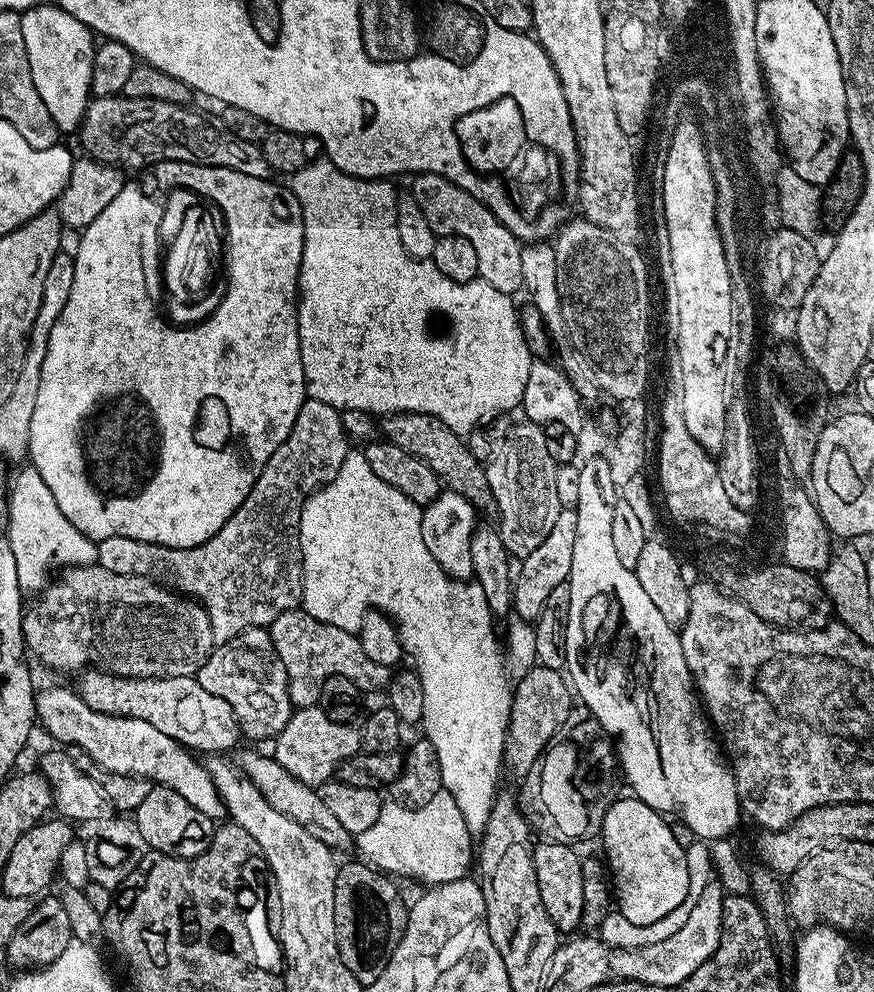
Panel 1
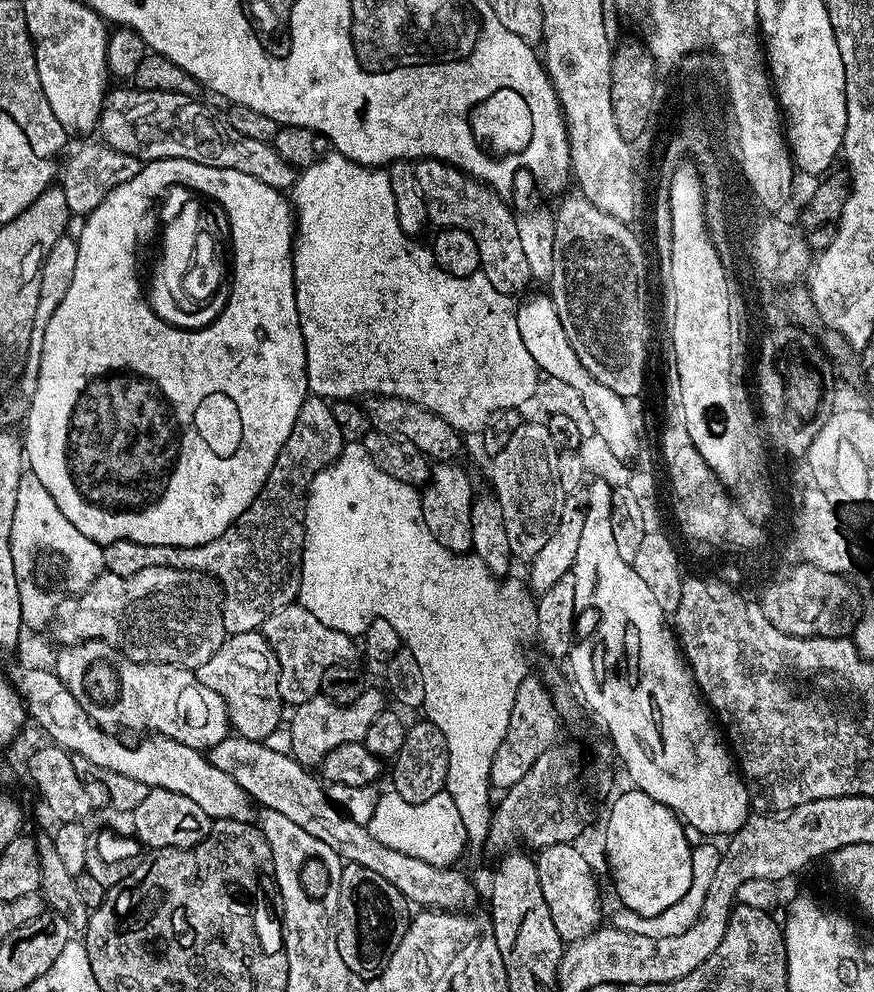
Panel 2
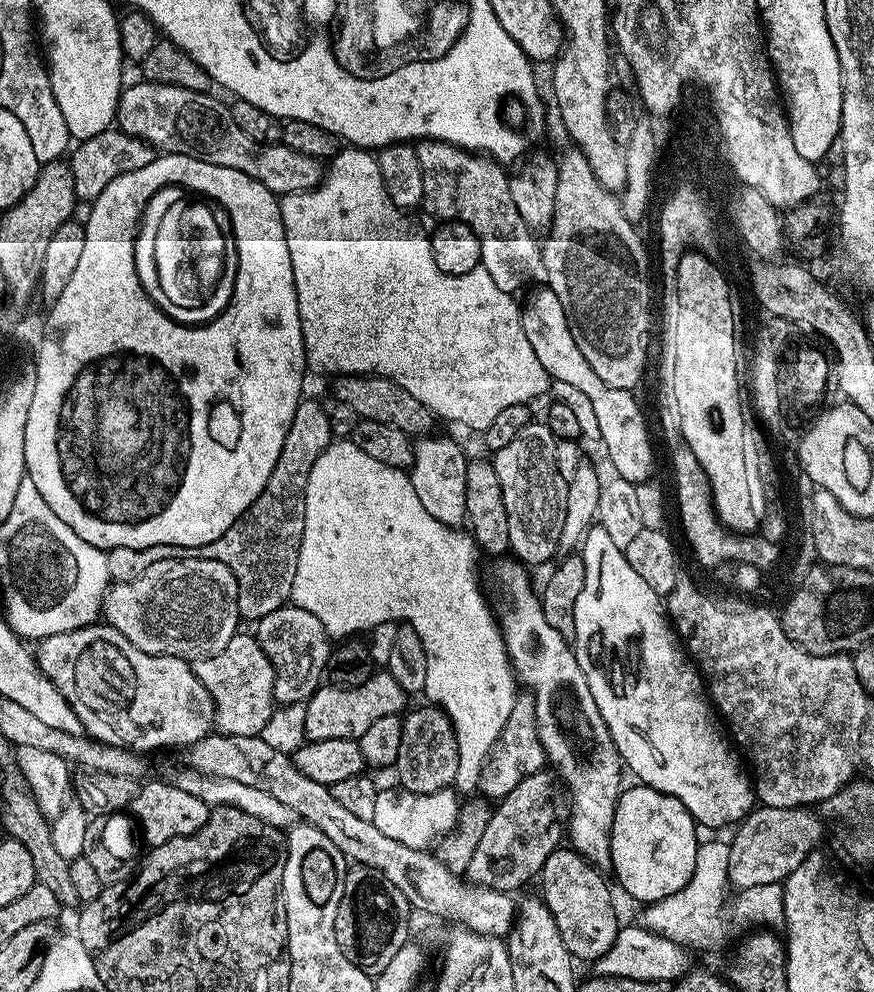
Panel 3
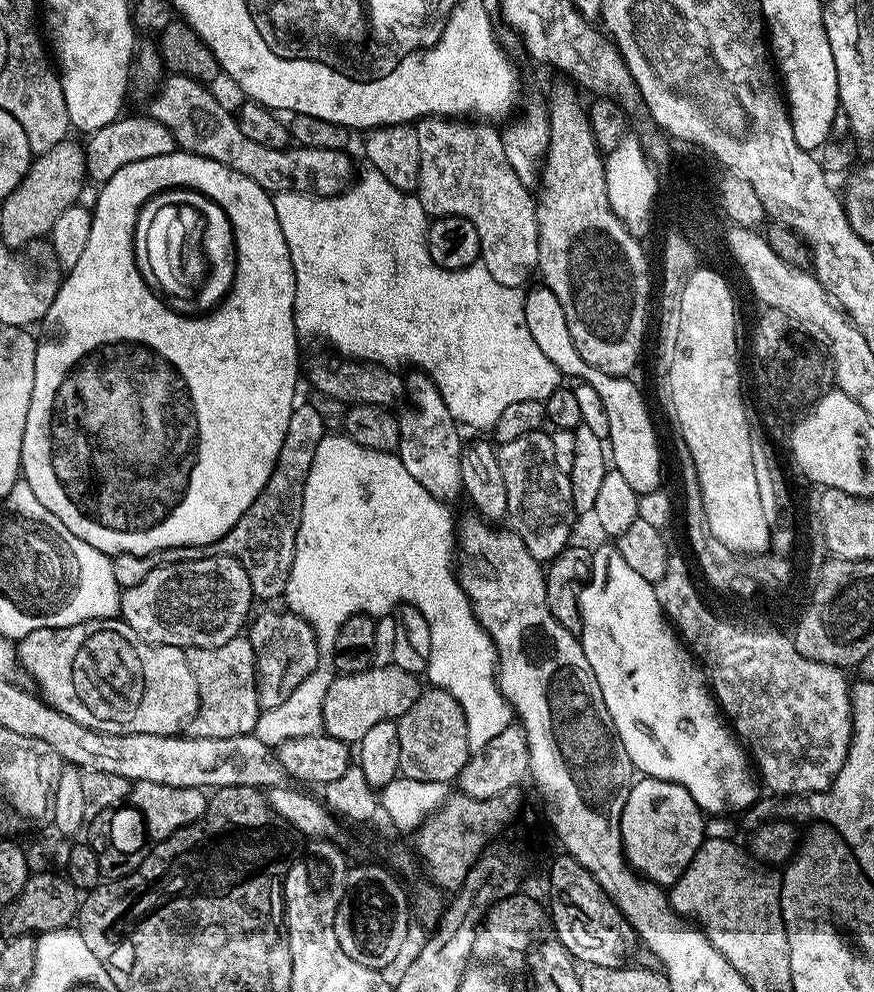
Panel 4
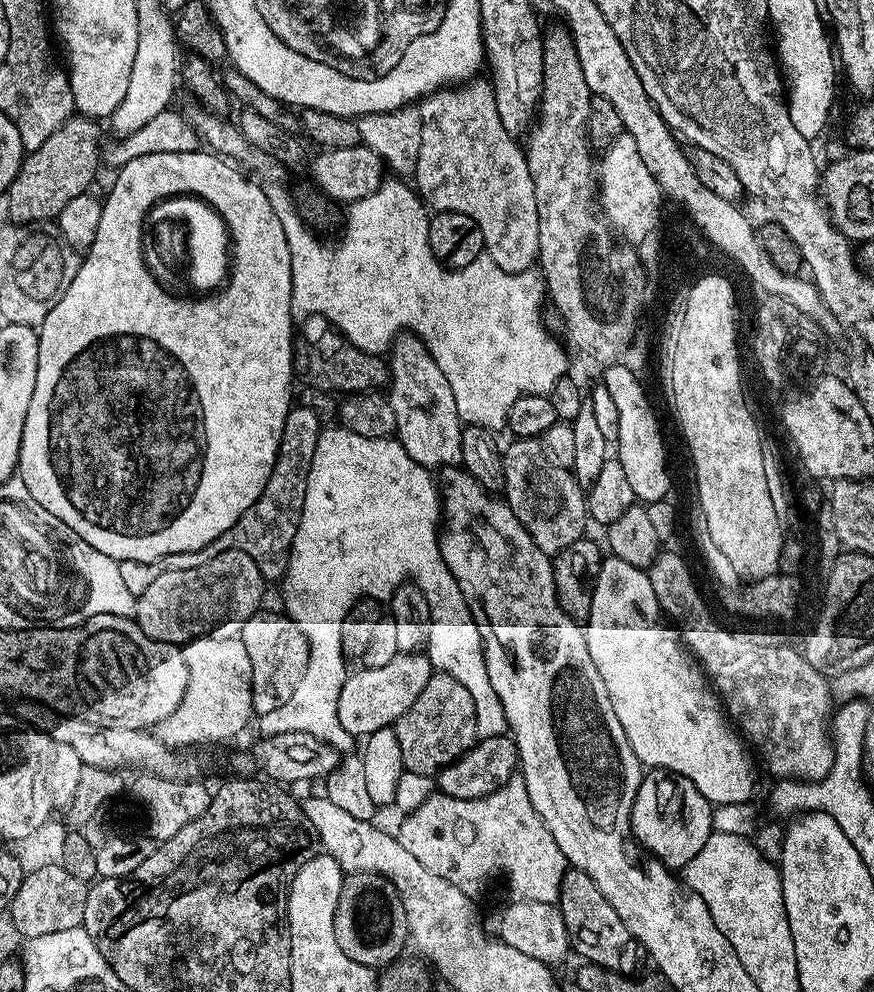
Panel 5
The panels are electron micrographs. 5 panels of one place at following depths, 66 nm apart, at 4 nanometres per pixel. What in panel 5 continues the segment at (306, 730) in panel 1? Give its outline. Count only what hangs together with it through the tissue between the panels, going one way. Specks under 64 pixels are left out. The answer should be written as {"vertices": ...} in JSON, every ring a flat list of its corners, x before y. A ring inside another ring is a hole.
{"vertices":[[419,651,390,658,381,668,361,667,359,671,349,675,338,696,338,722,342,722,342,728,353,738,366,738,378,730,393,727,396,720,414,706,434,669,427,655]]}

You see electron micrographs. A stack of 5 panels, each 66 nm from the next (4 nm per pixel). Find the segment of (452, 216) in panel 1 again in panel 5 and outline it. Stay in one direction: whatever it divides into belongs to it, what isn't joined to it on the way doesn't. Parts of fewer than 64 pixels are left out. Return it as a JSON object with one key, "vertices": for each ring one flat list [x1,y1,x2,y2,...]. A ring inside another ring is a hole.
{"vertices":[[487,79,437,88,419,101,422,146,414,187,433,213,457,212,478,222,485,253,503,272,527,272,537,263,538,206,525,149,502,126]]}

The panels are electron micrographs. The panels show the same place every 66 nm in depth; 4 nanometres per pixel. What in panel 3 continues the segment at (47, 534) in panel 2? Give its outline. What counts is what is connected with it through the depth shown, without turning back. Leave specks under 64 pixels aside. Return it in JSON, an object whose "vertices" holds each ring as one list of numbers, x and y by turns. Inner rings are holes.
{"vertices":[[24,479,18,486,18,498,12,500,14,502,14,510,23,512,27,517,33,517,44,521,52,532,56,533,59,540,67,545,73,557,78,558,79,577,75,584,75,593,73,597,66,598,66,602,62,604,60,611,60,632,69,632,75,628,85,628,87,624,97,623,98,617,102,612,104,602,104,593,110,587,108,573,104,570,103,563,96,562,89,566,88,560,99,561,102,556,101,549,90,546,90,542,82,542,82,538,78,538,78,534,74,534,74,530,70,530,70,526,66,526,66,522,62,522,62,518,58,518,58,514,54,514,54,510,50,510,50,506,46,506,46,498,42,498,42,494,38,494,38,486,34,486,34,482,30,479]]}

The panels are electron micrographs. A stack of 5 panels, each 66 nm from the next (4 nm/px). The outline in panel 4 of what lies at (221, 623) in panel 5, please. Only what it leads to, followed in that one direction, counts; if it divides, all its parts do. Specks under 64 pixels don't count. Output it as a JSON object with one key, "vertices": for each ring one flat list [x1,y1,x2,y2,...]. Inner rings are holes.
{"vertices":[[211,555,204,556,201,560,189,558,177,560,174,564,159,564,154,570,145,572,134,586,123,589,118,601,119,615,130,626,130,630,138,634,138,638,142,638,147,644,191,650,217,648,241,635,242,629,250,620,248,611,251,610,252,604,254,605,250,574,242,566,242,562,232,556]]}

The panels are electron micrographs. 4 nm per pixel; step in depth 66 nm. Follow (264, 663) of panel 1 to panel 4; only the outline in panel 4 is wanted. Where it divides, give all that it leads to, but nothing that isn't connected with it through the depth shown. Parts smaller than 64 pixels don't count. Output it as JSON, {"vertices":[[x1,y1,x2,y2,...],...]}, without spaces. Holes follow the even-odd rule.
{"vertices":[[239,635,217,648,191,649,187,657,200,691,200,710,190,721,191,735,234,738,255,733,262,709,256,689,256,659,252,643]]}

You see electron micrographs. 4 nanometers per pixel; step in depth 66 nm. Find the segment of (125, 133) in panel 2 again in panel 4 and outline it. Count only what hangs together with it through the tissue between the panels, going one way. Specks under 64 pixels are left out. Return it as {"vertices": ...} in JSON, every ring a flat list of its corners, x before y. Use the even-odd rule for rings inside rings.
{"vertices":[[173,73,165,77,158,87,158,94,146,109,147,115,171,130,183,151,222,162,257,182,269,194,300,192,327,198,343,192,351,183,349,153,343,149,334,151,317,147,289,146,283,149,262,146,260,142,251,141,243,134,235,115,220,104,208,91,211,89,203,83,184,74]]}

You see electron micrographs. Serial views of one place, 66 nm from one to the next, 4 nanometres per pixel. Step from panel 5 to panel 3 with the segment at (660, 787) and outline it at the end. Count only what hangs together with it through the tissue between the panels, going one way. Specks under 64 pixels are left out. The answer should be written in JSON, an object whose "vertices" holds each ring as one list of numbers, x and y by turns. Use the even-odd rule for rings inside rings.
{"vertices":[[637,783,636,788,625,787,621,791,616,809,614,810,614,822,612,823,612,837,610,838,610,869,616,875,620,888,628,896,641,900,641,905,657,904,662,898,670,898,670,894,678,894,686,882,694,874,694,862,696,861,696,849,698,847,694,838,696,821,670,794,662,794,658,790,648,787,647,784]]}

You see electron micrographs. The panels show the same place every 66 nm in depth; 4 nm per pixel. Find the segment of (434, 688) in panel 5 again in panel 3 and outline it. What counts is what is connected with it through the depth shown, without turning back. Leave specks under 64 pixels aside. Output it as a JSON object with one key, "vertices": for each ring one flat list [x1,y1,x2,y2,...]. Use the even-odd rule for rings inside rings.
{"vertices":[[423,706,409,711,403,717,402,746,398,746,398,758,394,773,399,787,414,794,434,794,434,790,452,788,458,774,458,742,456,731,447,714,435,706]]}

